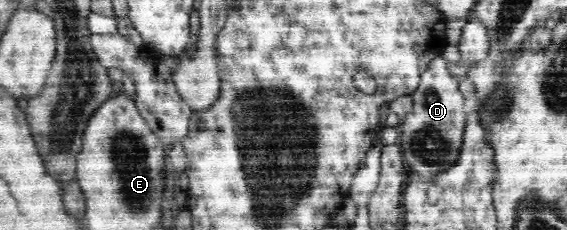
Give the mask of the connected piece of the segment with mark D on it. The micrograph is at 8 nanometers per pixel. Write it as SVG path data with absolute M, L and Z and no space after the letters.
M444 55L435 57L421 73L419 88L412 95L412 110L399 123L400 146L405 163L409 163L409 167L425 179L453 167L458 160L466 128L466 114L463 111L465 98L459 84L449 71Z

